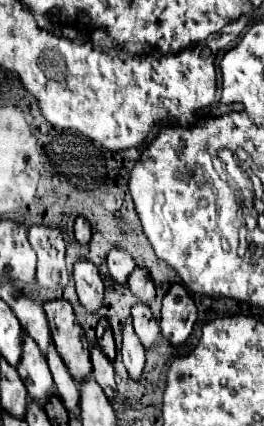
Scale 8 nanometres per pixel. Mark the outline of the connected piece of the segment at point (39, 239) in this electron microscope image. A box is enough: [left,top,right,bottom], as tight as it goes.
[29,225,69,289]

